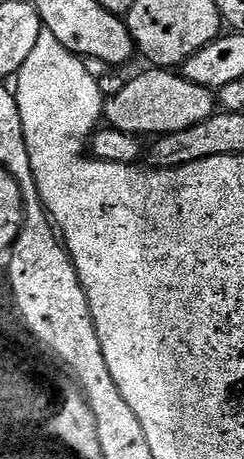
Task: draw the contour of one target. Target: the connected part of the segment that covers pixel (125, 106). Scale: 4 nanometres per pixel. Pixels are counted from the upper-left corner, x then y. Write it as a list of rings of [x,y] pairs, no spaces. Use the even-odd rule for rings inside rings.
[[[169,68],[145,69],[149,70],[135,75],[126,86],[108,95],[103,118],[112,129],[138,136],[160,136],[191,128],[215,113],[215,94],[209,87],[195,84]]]

